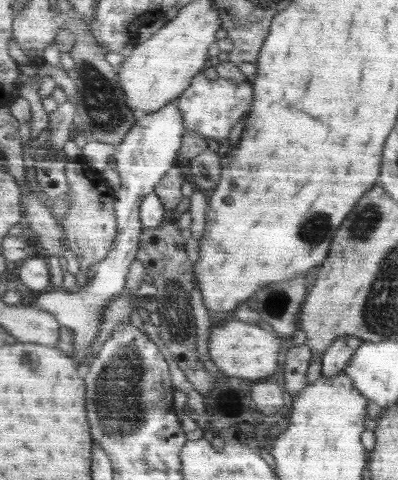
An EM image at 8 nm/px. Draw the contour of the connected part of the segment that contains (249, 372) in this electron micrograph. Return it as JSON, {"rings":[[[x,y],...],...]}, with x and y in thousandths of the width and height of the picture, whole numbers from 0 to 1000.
{"rings":[[[590,663],[530,681],[520,721],[530,750],[555,781],[658,794],[698,788],[704,767],[696,748],[709,719],[706,704],[691,692]]]}

